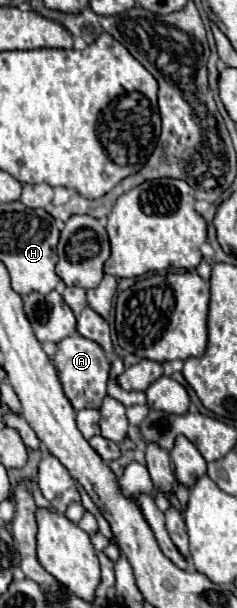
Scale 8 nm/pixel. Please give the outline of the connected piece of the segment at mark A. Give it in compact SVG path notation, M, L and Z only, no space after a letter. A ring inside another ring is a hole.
M74 332L72 336L68 336L56 344L52 362L56 366L64 394L70 400L70 404L74 406L74 410L84 410L84 408L98 410L102 406L102 400L106 396L108 376L110 376L110 364L108 364L104 350L96 342Z

